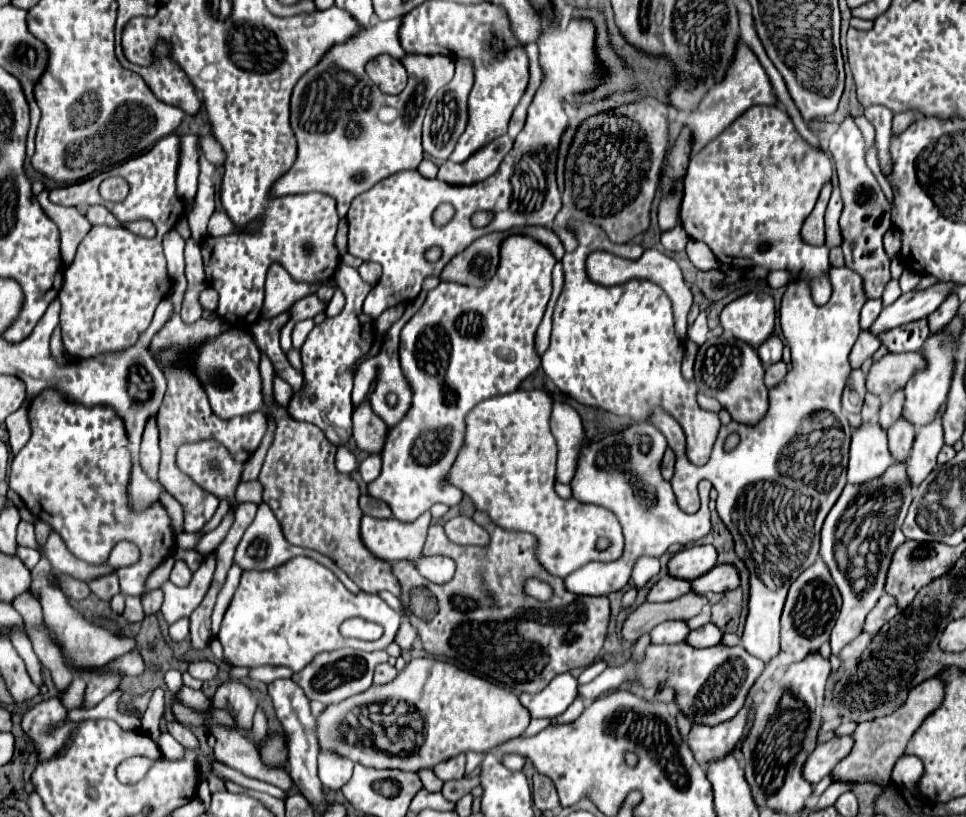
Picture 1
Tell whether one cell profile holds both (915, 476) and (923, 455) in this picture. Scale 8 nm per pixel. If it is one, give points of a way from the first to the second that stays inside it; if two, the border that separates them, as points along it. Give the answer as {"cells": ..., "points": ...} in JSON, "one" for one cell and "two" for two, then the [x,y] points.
{"cells":"one","points":[[918,466]]}

